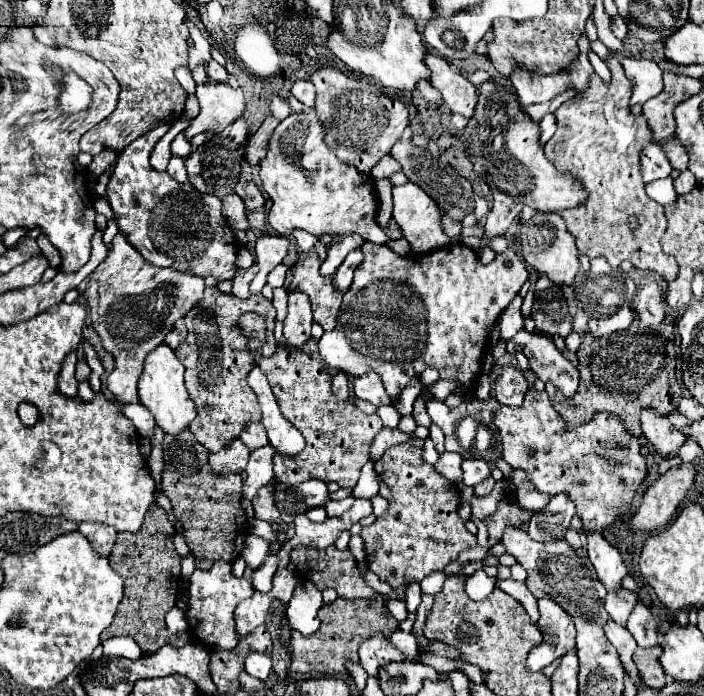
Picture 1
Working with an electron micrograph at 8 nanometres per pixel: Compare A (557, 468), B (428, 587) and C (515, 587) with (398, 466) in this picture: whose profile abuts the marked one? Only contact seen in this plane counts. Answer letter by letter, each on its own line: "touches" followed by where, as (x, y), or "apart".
A: apart
B: touches (430, 573)
C: apart

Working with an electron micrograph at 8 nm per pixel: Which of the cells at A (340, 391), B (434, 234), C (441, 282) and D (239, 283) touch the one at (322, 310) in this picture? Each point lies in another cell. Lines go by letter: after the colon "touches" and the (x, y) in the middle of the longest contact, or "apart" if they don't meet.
A: apart
B: apart
C: touches (337, 315)
D: apart

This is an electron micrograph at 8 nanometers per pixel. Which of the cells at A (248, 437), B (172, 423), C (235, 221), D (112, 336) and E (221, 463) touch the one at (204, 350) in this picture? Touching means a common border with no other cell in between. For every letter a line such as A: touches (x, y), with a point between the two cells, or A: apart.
A: touches (246, 425)
B: touches (186, 387)
C: apart
D: touches (195, 304)
E: touches (225, 446)

